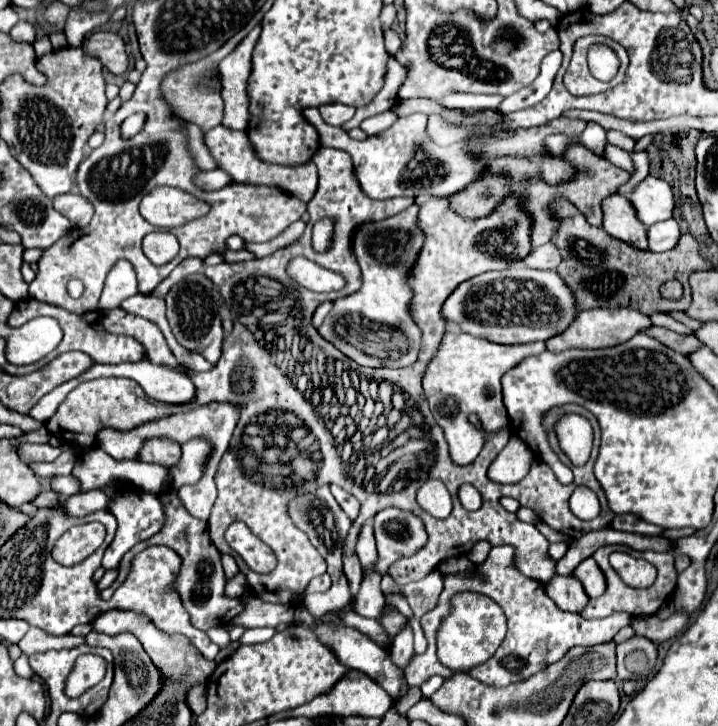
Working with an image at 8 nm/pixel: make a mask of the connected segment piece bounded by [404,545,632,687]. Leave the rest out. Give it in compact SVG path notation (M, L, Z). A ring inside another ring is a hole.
M492 547L488 553L488 559L478 565L480 579L476 575L446 575L444 577L444 591L440 593L440 599L434 609L430 609L422 619L420 625L424 627L424 635L428 639L428 649L420 657L412 657L410 665L404 669L408 687L420 687L424 681L428 681L432 675L452 677L454 673L444 667L436 657L436 629L439 629L442 620L450 613L451 599L454 595L454 587L468 587L470 591L488 595L494 599L500 607L504 607L506 619L508 619L508 635L504 643L496 649L494 657L490 657L486 663L474 667L474 679L490 685L490 687L506 687L512 683L520 683L538 671L546 669L548 665L556 663L566 655L566 651L574 645L598 645L612 641L612 637L626 625L630 625L632 617L626 613L614 613L604 619L584 619L580 613L568 613L560 611L556 603L546 595L544 585L536 579L520 577L520 573L512 565L504 565L504 551L512 551L512 547Z

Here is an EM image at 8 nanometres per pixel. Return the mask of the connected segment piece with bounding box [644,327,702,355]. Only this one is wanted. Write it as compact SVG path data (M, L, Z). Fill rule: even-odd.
M648 327L648 331L644 331L644 333L648 333L650 337L658 339L662 345L666 345L666 347L670 347L676 353L682 353L682 355L688 355L688 353L702 347L702 343L696 337L680 335L680 333L674 333L670 329L666 329L666 327Z

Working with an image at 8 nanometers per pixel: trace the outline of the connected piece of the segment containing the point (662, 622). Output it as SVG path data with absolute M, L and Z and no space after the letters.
M674 611L668 619L658 619L654 615L650 617L638 617L632 621L632 629L638 635L648 637L650 641L666 641L676 637L690 621L690 615L684 611Z

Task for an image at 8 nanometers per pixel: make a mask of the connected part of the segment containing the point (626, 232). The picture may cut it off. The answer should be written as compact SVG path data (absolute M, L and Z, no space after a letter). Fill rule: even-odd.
M610 195L602 203L602 211L604 211L602 229L608 231L608 235L624 243L630 243L632 247L648 249L646 227L636 219L634 209L626 197Z

